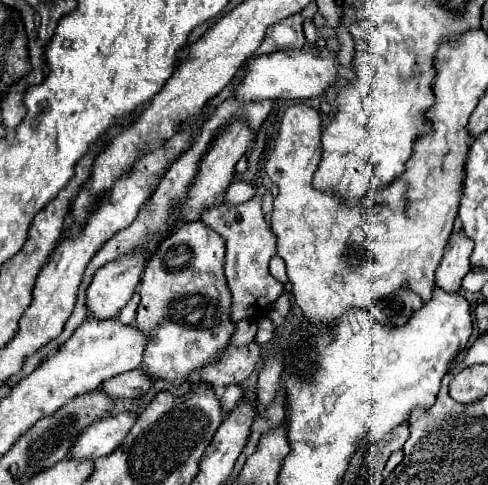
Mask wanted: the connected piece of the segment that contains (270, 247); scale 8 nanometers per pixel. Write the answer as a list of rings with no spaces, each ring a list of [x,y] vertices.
[[[254,196],[238,206],[220,204],[202,212],[200,222],[216,230],[226,240],[226,278],[232,292],[232,320],[256,316],[264,306],[274,302],[284,286],[268,272],[268,262],[276,254],[276,236],[268,228],[266,216],[262,212],[262,196]]]

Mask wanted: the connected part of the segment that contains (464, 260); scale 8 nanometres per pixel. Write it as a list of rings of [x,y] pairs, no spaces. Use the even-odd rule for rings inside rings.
[[[464,230],[454,232],[448,240],[444,258],[436,270],[436,286],[446,292],[460,290],[462,278],[470,270],[470,254],[472,254],[472,240],[464,236]]]

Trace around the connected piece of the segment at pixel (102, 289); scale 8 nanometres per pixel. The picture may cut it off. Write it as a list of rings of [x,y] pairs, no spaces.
[[[138,250],[130,256],[122,256],[96,270],[92,284],[86,292],[86,304],[92,316],[112,318],[136,292],[146,266],[146,256]]]

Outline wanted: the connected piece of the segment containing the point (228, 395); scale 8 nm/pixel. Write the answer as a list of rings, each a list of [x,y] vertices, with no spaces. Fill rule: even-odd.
[[[232,384],[224,390],[222,394],[222,406],[224,406],[224,414],[228,414],[228,410],[232,410],[232,406],[236,406],[236,402],[240,400],[240,396],[244,396],[244,388],[238,384]]]

